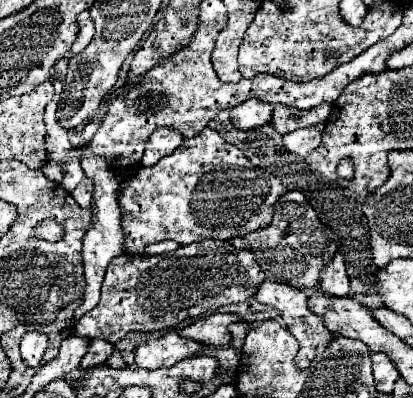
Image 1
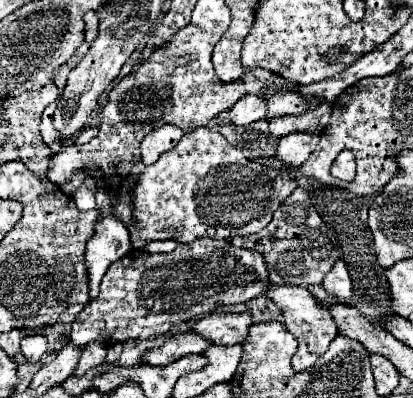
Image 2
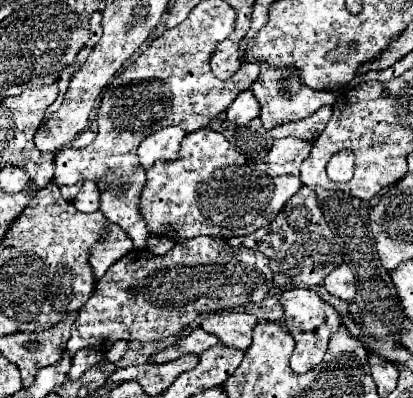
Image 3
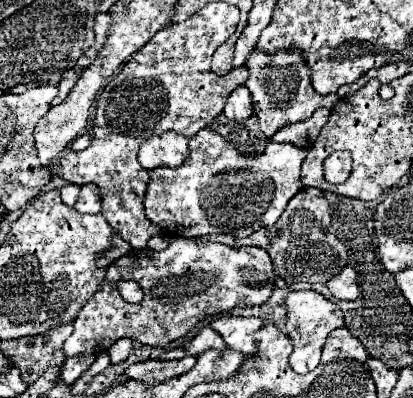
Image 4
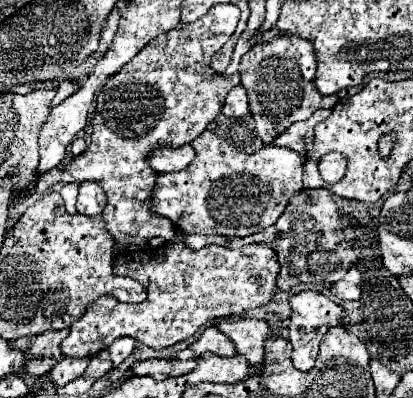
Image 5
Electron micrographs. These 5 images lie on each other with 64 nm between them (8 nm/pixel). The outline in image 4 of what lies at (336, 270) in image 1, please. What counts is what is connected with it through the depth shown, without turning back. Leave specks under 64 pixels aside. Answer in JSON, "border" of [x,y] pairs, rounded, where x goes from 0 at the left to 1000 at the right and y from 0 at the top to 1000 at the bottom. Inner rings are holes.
{"border":[[[838,668],[818,693],[794,704],[794,729],[818,754],[862,754],[867,749],[867,714],[862,714],[862,678]]]}

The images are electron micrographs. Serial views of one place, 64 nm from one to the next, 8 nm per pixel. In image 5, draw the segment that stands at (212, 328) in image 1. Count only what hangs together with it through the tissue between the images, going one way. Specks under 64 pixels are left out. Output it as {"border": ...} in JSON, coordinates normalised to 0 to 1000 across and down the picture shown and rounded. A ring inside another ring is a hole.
{"border":[[[542,799],[523,814],[591,889],[620,935],[639,930],[639,859],[663,839],[649,809],[615,799]]]}

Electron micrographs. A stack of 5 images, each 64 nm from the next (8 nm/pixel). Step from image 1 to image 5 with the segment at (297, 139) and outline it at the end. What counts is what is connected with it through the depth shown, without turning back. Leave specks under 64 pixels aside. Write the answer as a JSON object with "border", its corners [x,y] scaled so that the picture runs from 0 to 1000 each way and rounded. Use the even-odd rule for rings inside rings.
{"border":[[[494,327],[470,357],[475,397],[455,422],[416,437],[383,437],[383,457],[368,492],[368,518],[378,538],[392,538],[416,553],[416,563],[455,588],[528,588],[528,593],[605,593],[644,578],[668,563],[678,538],[688,533],[702,497],[731,482],[731,432],[736,397],[707,382],[702,372],[634,367],[620,382],[586,382],[552,362],[542,347],[518,337],[513,327]]]}

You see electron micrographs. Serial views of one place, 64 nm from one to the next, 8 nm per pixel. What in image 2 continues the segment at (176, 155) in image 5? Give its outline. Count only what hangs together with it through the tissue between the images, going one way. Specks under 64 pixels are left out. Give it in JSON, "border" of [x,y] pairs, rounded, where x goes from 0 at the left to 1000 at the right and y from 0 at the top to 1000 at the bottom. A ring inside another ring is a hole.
{"border":[[[416,312],[387,317],[387,322],[368,327],[363,337],[354,337],[354,347],[339,362],[339,387],[344,387],[349,417],[373,412],[387,387],[421,377],[421,367],[431,362],[431,352],[441,342],[446,342],[446,332]]]}

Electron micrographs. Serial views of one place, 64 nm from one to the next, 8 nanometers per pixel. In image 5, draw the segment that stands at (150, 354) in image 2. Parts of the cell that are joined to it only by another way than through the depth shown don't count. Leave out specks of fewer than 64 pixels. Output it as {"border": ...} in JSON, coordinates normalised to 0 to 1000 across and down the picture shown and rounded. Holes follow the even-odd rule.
{"border":[[[508,819],[489,834],[489,844],[475,859],[465,859],[450,879],[431,884],[421,899],[460,905],[460,899],[484,899],[499,884],[513,884],[523,894],[547,894],[547,899],[562,899],[576,889],[567,874],[567,859],[552,854],[552,844],[538,839],[523,819]]]}

